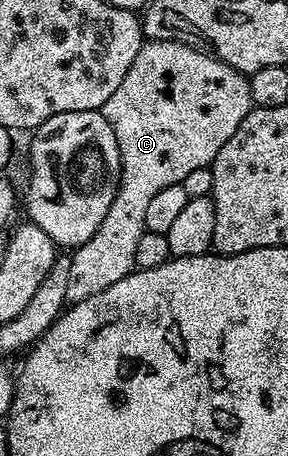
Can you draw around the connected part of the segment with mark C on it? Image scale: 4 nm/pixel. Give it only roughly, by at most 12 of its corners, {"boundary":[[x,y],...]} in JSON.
{"boundary":[[148,40],[102,111],[122,158],[77,304],[134,271],[150,198],[254,107],[211,51]]}

